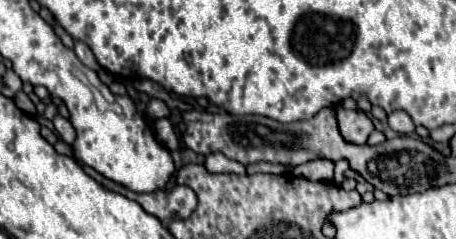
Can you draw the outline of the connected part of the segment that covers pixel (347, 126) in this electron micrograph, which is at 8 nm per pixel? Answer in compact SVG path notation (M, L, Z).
M337 105L337 123L343 139L353 145L363 145L373 131L371 119L361 109L345 109L343 105Z

